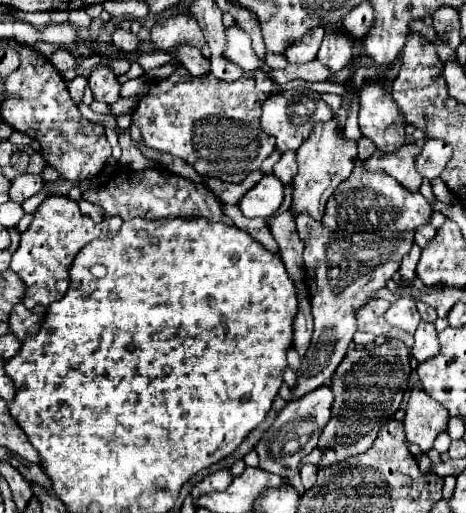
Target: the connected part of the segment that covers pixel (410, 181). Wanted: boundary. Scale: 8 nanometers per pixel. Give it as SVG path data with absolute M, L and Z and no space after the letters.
M415 143L403 145L397 153L384 154L379 150L371 159L367 159L369 169L381 169L399 181L403 187L412 193L418 192L423 183L423 177L415 168L415 157L420 155L422 148Z

